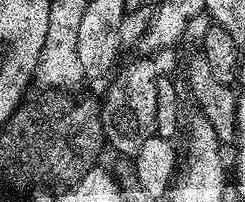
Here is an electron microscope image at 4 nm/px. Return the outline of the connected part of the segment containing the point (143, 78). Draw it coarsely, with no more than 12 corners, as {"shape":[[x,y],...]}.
{"shape":[[141,56],[99,102],[108,149],[136,156],[157,132],[159,71]]}

